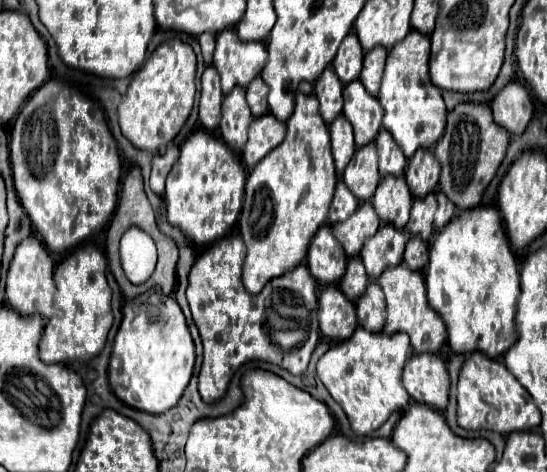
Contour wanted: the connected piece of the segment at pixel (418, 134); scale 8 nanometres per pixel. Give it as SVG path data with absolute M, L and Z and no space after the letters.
M411 30L405 40L395 44L395 52L389 52L381 92L377 96L383 108L383 128L393 134L407 158L411 158L419 148L433 150L445 132L445 102L441 90L431 84L427 72L429 46L429 36L423 36L415 30Z

